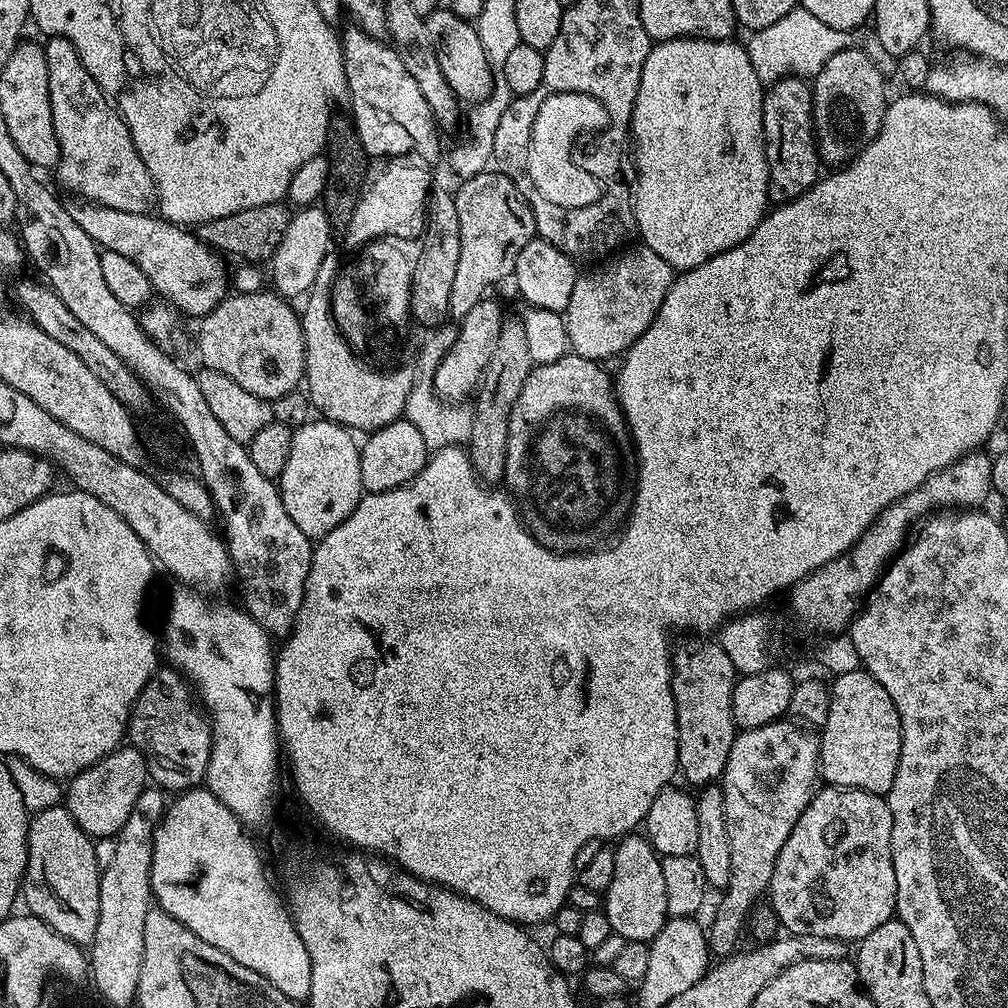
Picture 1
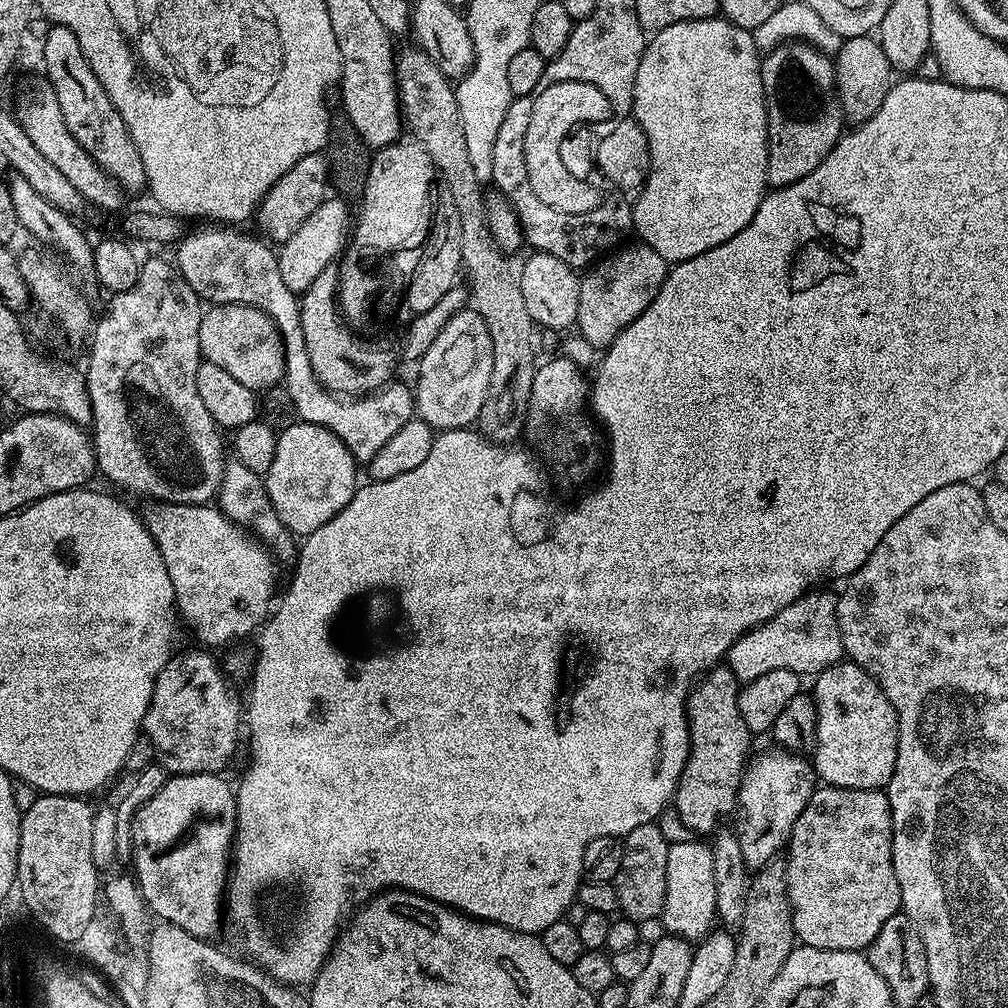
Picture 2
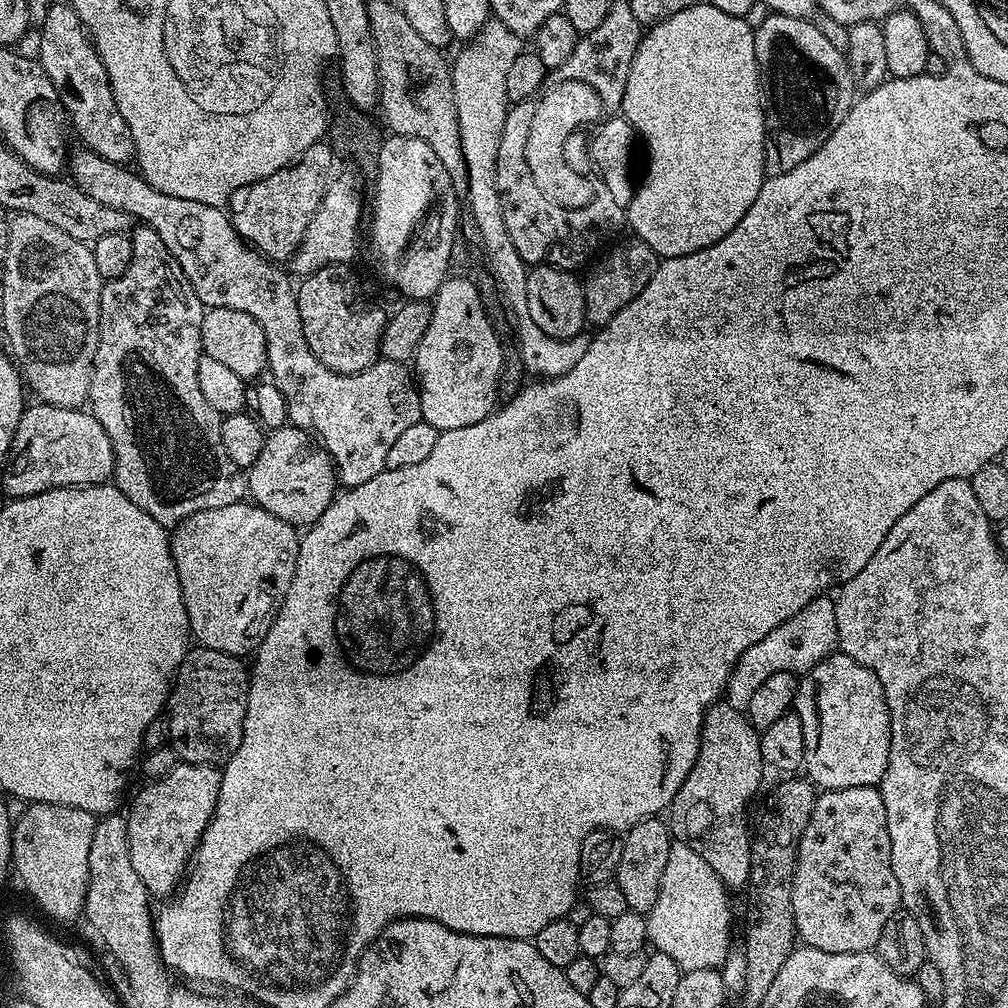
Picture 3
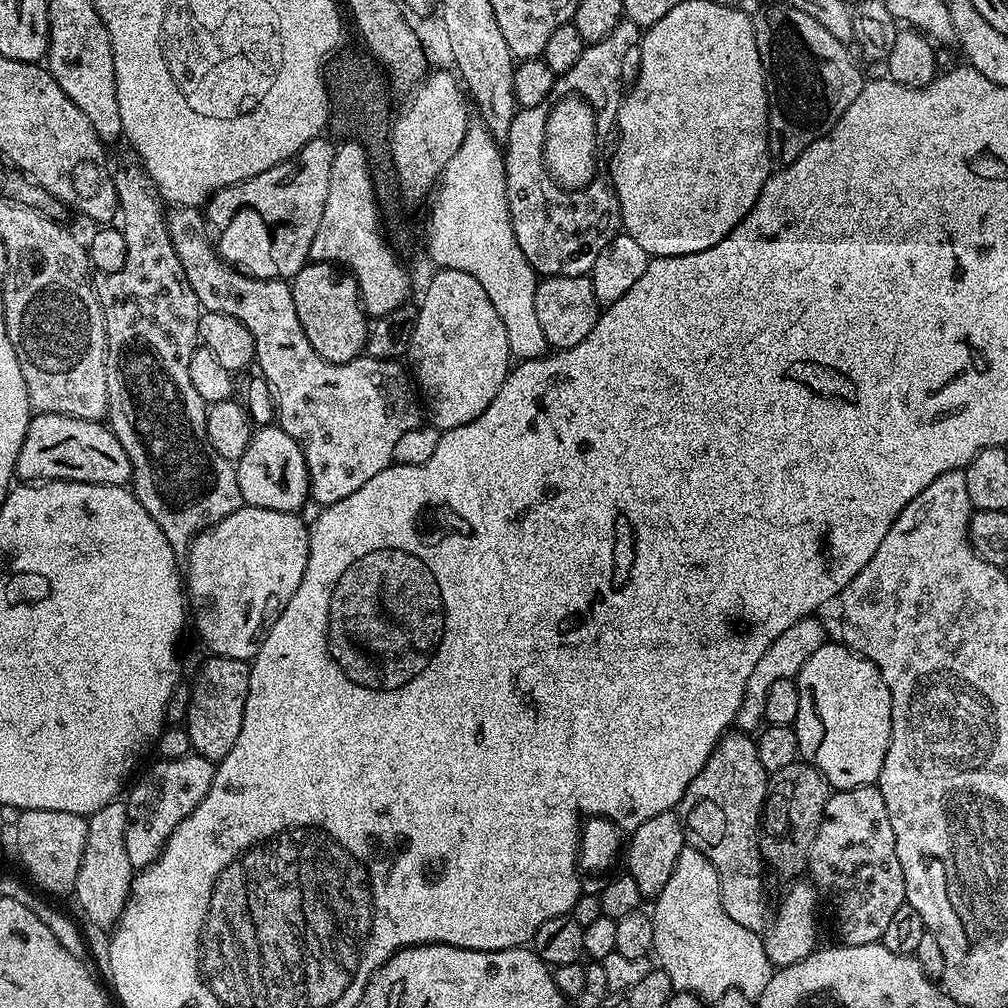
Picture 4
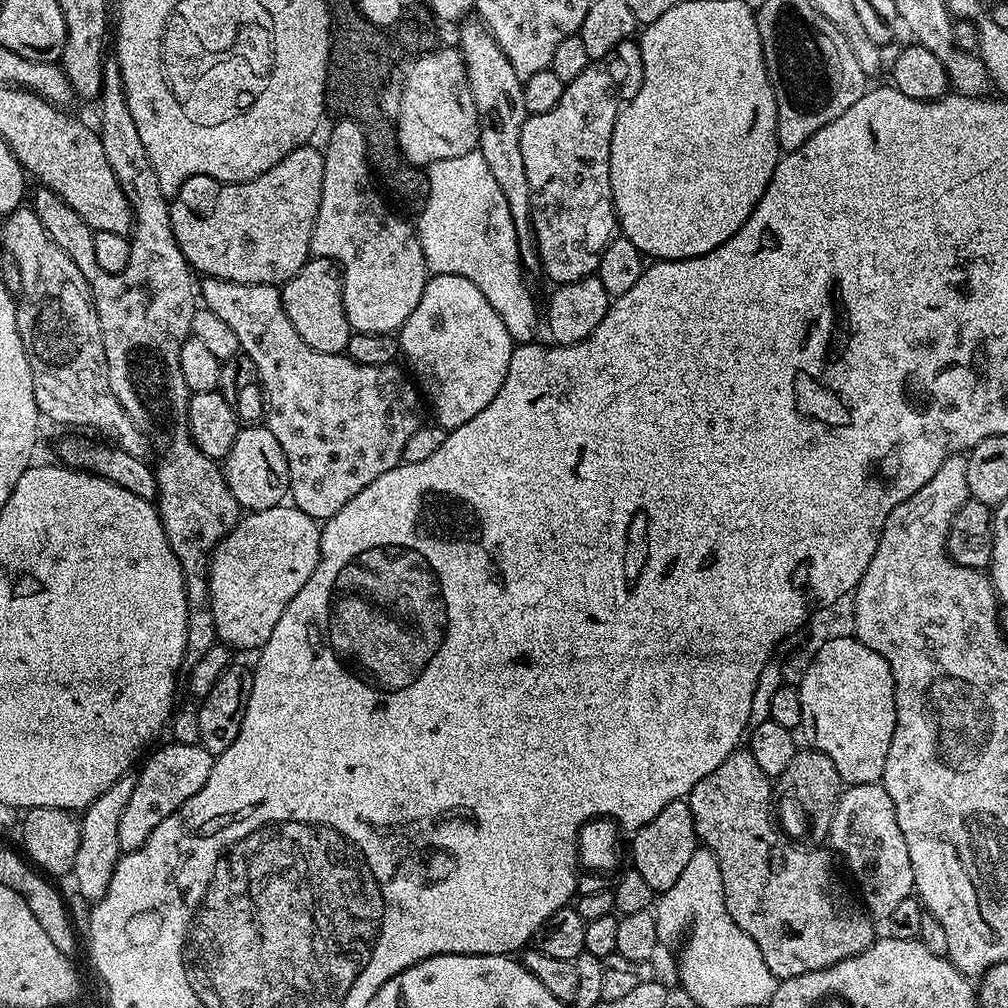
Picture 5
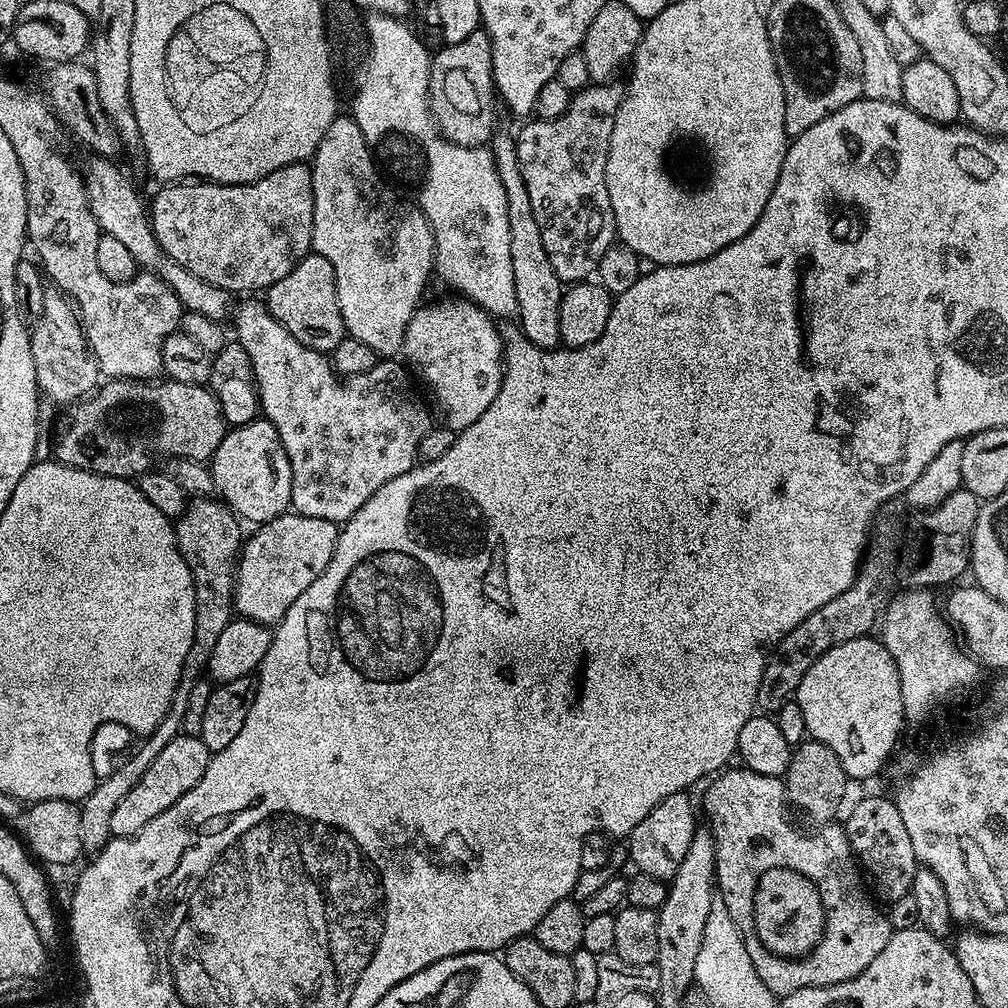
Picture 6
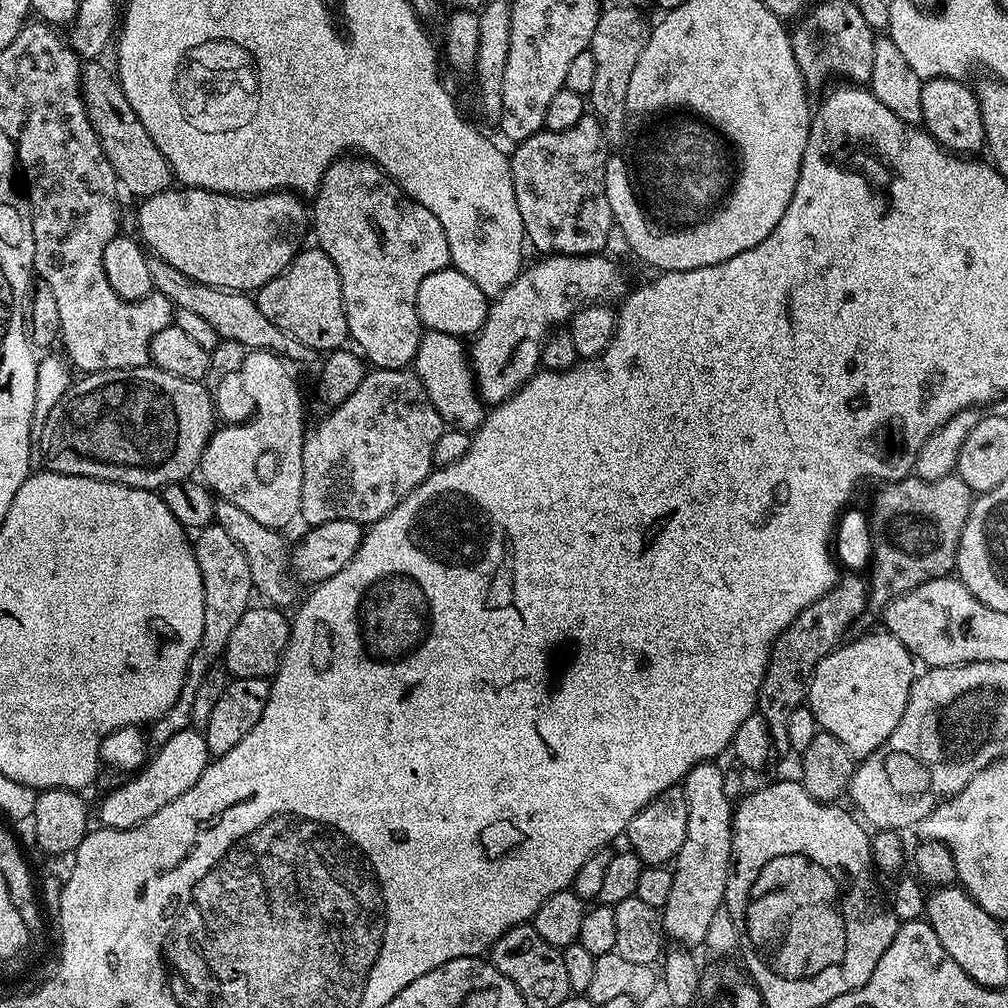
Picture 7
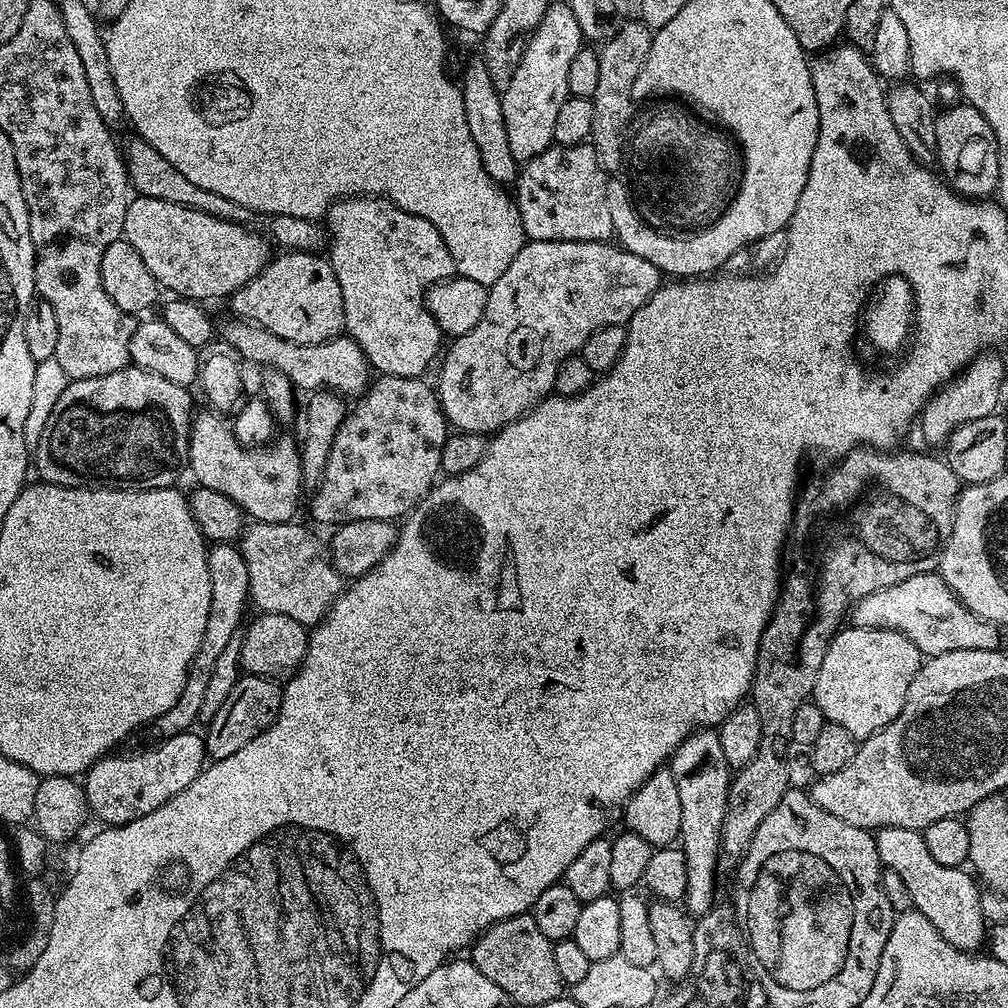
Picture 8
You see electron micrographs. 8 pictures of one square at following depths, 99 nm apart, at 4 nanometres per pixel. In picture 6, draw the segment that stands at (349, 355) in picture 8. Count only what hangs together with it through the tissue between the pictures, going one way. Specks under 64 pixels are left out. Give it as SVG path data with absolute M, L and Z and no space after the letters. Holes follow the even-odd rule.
M97 154L91 158L93 160L82 168L82 175L84 189L88 195L88 205L94 218L100 223L101 233L110 238L119 238L129 248L130 254L134 254L134 262L143 271L151 272L153 276L160 276L162 282L166 282L178 294L180 304L184 309L194 314L206 314L206 318L211 320L227 321L227 316L229 319L234 308L233 293L214 286L214 282L206 282L198 278L198 274L174 262L174 258L170 258L167 252L162 250L158 238L152 233L146 200L140 197L139 190L128 181L127 174L116 165L117 161Z

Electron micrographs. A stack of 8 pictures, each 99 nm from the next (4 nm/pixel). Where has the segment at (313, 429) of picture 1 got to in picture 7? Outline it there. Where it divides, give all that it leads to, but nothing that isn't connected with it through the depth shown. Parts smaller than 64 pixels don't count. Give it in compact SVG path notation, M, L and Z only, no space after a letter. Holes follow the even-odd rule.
M248 350L243 355L242 375L250 394L254 394L256 411L248 423L230 424L212 433L200 459L198 476L219 499L234 502L238 510L246 510L246 514L262 522L262 526L284 530L292 519L295 521L299 517L302 502L302 446L305 431L300 394L295 380L288 373L289 365L281 357L266 350Z

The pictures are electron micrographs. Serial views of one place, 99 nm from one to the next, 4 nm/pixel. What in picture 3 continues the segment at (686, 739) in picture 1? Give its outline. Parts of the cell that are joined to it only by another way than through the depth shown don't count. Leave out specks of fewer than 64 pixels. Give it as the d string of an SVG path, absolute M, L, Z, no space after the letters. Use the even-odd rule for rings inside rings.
M717 702L704 713L704 726L702 734L700 735L700 749L698 750L698 758L694 762L694 766L690 770L690 774L686 778L686 782L682 782L682 786L678 790L678 794L674 794L670 805L670 813L672 812L672 820L670 819L670 831L677 841L685 843L690 846L695 853L700 854L713 867L713 870L718 874L718 878L728 890L733 888L743 889L750 878L750 866L752 865L752 838L753 833L750 831L750 824L748 828L748 803L756 796L756 791L760 788L760 779L766 773L766 765L762 758L762 746L760 745L760 732L752 721L748 719L744 712L739 712L734 707L725 702Z

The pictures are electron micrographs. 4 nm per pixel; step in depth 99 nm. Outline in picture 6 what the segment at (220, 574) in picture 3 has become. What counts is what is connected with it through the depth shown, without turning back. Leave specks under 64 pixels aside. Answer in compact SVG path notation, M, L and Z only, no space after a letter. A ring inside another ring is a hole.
M291 510L284 515L267 520L264 524L255 529L256 533L252 537L243 541L239 557L236 561L236 585L232 602L235 611L241 617L252 620L254 623L260 623L267 626L275 626L280 623L281 618L294 606L294 598L330 566L330 558L334 554L336 537L338 535L338 526L329 520L322 518L310 518L309 516L300 516L297 512Z

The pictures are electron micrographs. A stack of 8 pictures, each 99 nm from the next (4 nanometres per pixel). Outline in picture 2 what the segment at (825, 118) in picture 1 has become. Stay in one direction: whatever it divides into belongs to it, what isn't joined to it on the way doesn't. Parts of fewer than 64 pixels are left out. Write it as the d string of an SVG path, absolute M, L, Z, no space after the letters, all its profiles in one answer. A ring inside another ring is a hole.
M869 34L860 37L850 37L841 43L834 53L836 70L836 98L840 109L849 125L864 124L882 106L888 89L894 83L894 69L886 58L886 50L882 50L879 39Z

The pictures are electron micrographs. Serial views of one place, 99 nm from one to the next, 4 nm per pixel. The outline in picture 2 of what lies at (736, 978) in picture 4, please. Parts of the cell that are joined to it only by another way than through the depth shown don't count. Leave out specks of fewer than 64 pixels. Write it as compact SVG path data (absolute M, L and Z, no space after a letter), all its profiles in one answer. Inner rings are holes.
M698 840L674 843L669 845L666 856L666 898L663 899L660 923L669 935L690 942L706 936L716 918L712 849L702 844Z

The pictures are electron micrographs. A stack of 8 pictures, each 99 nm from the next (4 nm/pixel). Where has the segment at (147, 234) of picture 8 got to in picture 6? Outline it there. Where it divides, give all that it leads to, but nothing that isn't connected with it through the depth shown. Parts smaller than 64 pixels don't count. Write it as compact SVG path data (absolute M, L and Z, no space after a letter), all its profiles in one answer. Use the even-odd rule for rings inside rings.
M301 162L290 166L282 166L278 170L266 174L266 178L258 178L249 184L172 182L161 188L164 189L153 200L150 200L150 223L152 225L152 233L158 238L162 250L167 252L170 258L174 258L174 262L178 262L182 266L186 266L186 270L198 274L198 278L202 278L206 282L214 282L214 286L224 288L227 292L233 294L239 294L239 292L248 292L244 294L263 293L271 284L278 282L278 278L286 278L286 274L290 274L290 270L294 270L297 261L312 252L314 190L312 189L312 170L307 163Z

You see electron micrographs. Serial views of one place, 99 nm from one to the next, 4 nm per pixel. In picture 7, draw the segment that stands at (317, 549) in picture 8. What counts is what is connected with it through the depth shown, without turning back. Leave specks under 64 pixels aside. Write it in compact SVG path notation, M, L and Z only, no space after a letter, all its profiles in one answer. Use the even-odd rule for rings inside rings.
M216 500L214 520L222 526L222 530L226 530L226 534L230 534L230 538L234 538L234 542L238 542L242 554L246 554L246 562L250 562L253 589L259 595L261 592L265 596L263 599L269 605L285 606L284 604L290 603L296 596L298 584L290 571L290 544L284 541L285 533L275 528L262 526L262 522L250 518L246 510L238 510L238 506L234 506L234 502L229 500Z

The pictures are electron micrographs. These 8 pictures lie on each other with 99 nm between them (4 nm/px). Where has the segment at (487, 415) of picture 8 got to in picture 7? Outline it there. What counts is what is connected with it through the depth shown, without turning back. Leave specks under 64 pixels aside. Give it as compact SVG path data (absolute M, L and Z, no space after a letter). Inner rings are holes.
M608 254L545 255L537 264L530 264L521 271L518 279L510 282L510 286L506 286L506 290L502 290L502 294L489 303L485 324L475 334L473 344L470 344L470 363L476 377L476 386L481 401L488 406L495 406L504 400L509 400L531 376L536 375L541 367L540 351L549 332L567 325L578 309L588 304L623 301L630 291L627 274L608 257Z

